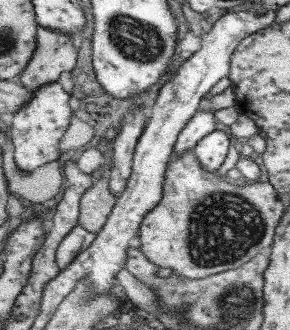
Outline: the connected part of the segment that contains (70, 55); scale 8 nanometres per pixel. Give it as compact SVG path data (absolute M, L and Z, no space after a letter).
M38 25L35 35L36 44L29 63L16 78L16 82L29 92L45 83L57 82L61 73L70 73L78 54L69 34Z

